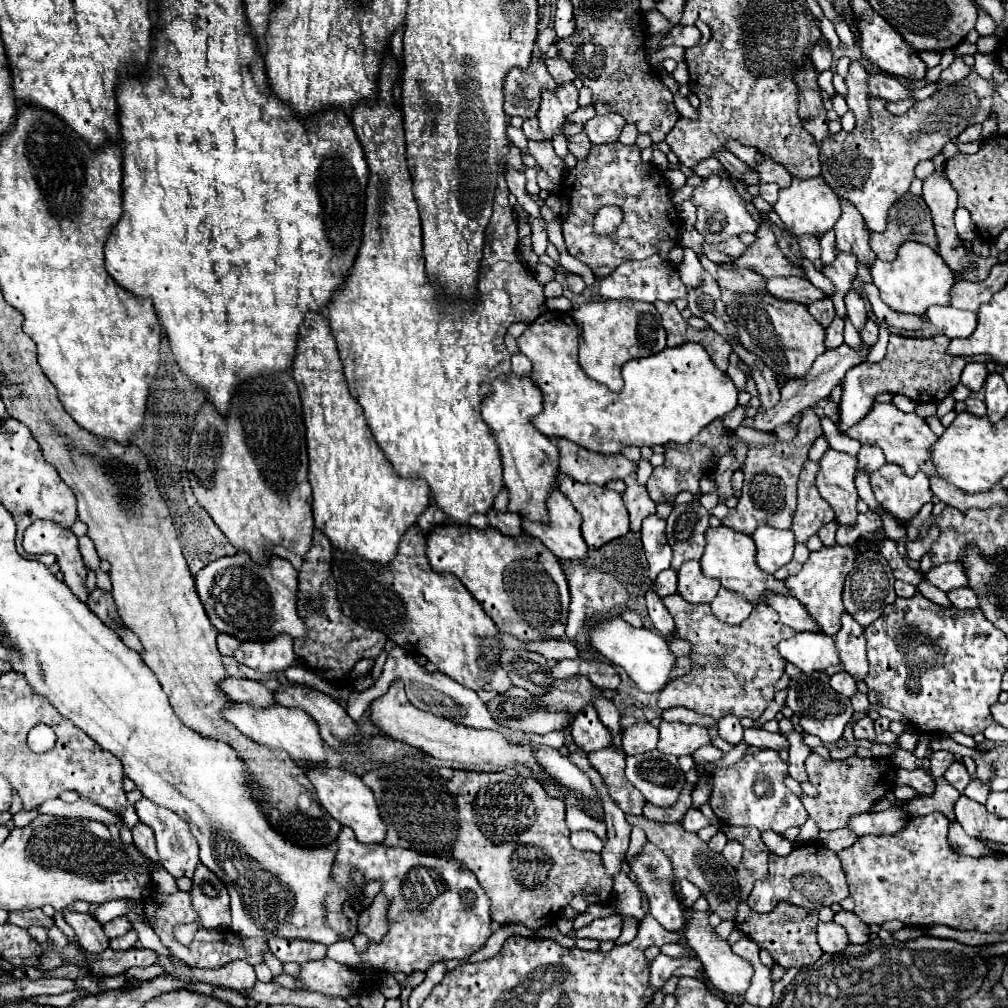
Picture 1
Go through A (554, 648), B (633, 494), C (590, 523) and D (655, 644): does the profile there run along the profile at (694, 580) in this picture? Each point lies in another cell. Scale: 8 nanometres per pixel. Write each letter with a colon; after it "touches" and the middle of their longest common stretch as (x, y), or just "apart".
A: apart
B: apart
C: apart
D: apart

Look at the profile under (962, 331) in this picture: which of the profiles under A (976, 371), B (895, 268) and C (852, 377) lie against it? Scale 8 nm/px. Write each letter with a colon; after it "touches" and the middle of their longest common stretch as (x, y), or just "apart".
A: apart
B: touches (936, 304)
C: touches (945, 335)

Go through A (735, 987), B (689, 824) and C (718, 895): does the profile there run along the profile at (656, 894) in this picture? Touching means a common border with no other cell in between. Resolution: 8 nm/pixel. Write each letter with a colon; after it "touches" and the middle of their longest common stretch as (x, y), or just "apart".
A: touches (683, 917)
B: apart
C: touches (667, 857)

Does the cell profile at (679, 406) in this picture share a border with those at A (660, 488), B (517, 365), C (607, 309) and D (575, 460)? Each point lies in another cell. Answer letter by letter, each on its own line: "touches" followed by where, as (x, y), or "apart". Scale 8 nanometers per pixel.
A: touches (694, 436)
B: touches (527, 360)
C: touches (621, 365)
D: touches (586, 448)

